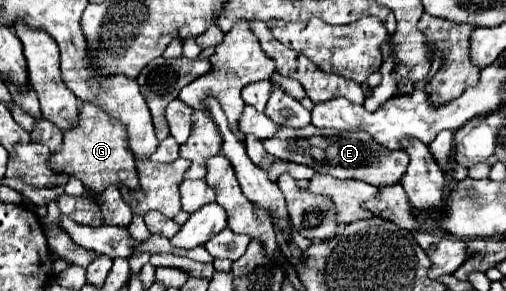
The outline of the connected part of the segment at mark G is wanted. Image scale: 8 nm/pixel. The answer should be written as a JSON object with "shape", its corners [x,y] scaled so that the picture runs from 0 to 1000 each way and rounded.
{"shape":[[[164,354],[156,388],[156,423],[148,443],[125,457],[125,519],[101,533],[101,574],[113,595],[132,595],[152,608],[172,663],[196,670],[215,636],[227,643],[255,643],[275,649],[271,581],[267,581],[267,540],[251,519],[251,457],[227,409],[219,409],[211,388],[196,381],[184,354]]]}

